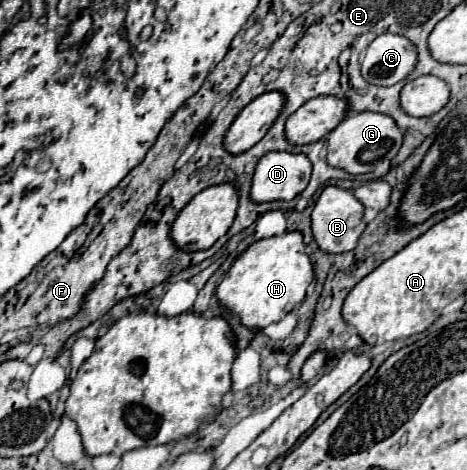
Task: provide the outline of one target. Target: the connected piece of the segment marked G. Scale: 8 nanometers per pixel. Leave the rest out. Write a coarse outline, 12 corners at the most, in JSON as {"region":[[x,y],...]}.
{"region":[[383,113],[347,115],[327,137],[327,163],[371,173],[403,145]]}

